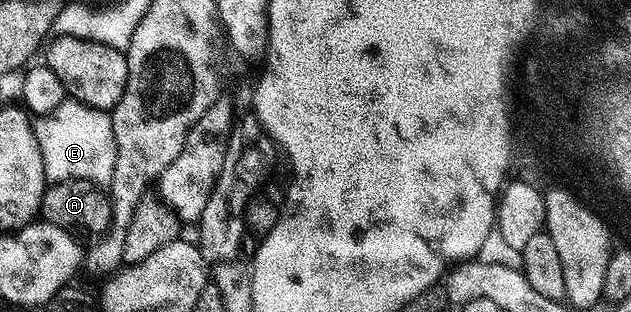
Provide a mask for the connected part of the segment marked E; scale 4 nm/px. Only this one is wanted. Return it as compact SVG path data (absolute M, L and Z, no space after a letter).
M67 97L51 112L39 114L33 124L36 141L40 141L40 157L44 157L44 173L50 183L59 183L65 179L87 179L89 183L109 186L112 169L116 169L116 141L112 133L112 121L107 112Z

